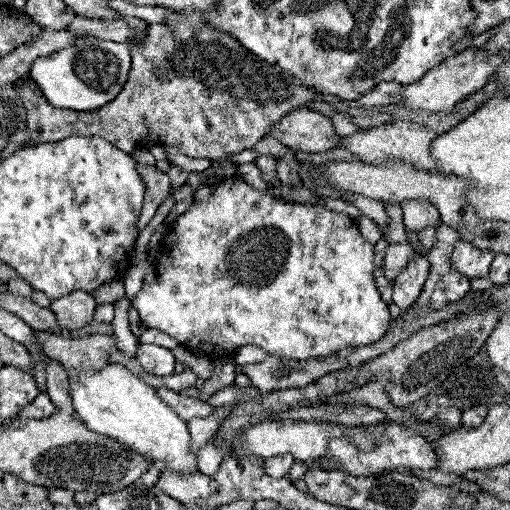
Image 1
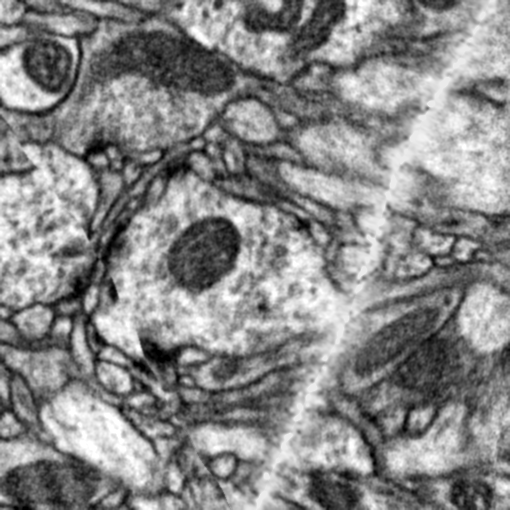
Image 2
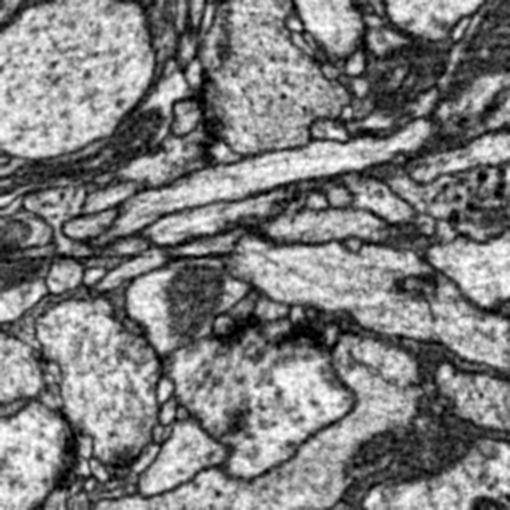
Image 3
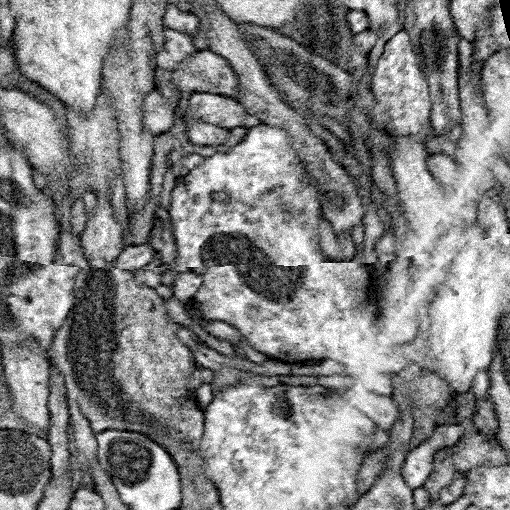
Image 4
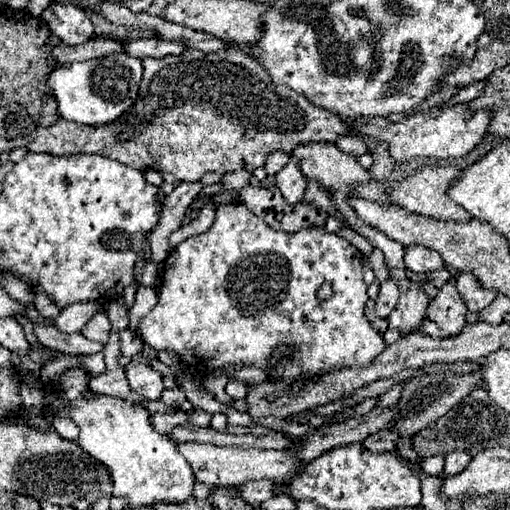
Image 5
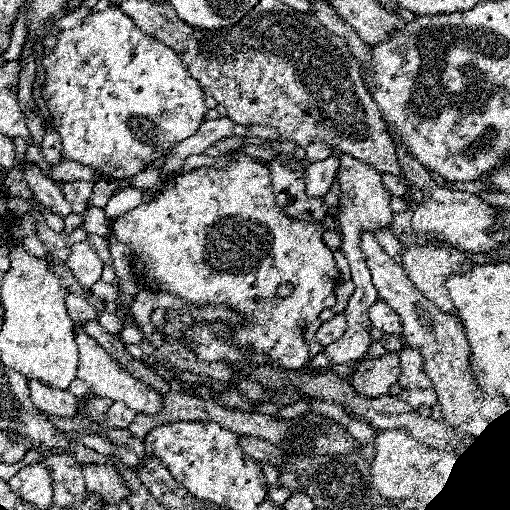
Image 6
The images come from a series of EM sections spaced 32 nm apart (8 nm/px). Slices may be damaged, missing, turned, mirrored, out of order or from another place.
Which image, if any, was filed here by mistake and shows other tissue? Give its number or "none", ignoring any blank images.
3

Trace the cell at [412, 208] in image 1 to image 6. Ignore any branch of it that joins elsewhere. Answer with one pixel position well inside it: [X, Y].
[381, 316]

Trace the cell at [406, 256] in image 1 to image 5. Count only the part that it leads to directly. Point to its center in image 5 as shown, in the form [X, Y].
[389, 294]

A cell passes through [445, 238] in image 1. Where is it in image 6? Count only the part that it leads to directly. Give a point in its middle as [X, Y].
[373, 379]

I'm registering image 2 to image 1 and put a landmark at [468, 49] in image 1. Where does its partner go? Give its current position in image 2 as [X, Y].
[411, 50]

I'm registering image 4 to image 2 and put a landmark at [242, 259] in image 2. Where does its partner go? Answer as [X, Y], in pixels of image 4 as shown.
[230, 226]

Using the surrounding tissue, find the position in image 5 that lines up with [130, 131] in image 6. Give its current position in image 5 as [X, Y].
[107, 248]

